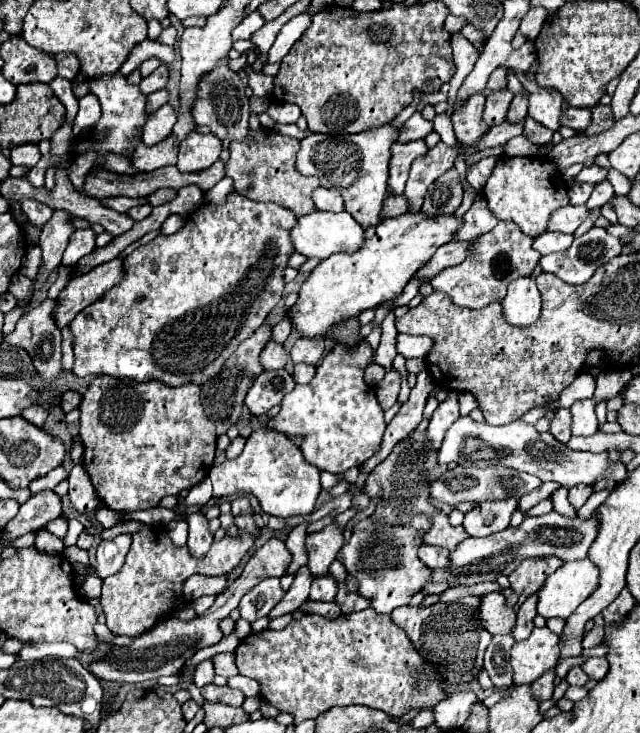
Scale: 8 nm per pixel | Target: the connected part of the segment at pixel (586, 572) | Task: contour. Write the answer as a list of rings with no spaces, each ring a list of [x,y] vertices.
[[[590,559],[564,563],[554,571],[538,591],[538,615],[544,619],[560,617],[568,619],[576,607],[588,599],[596,589],[598,571]]]

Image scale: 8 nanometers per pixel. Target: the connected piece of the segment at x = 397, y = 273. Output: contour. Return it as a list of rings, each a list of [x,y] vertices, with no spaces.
[[[422,211],[384,219],[380,227],[370,227],[364,233],[366,239],[356,253],[336,253],[320,261],[302,285],[298,303],[286,315],[292,319],[292,325],[300,331],[300,335],[324,337],[332,325],[346,317],[360,315],[366,309],[398,297],[418,269],[428,263],[440,245],[452,241],[462,225],[464,219],[456,215],[428,217]]]

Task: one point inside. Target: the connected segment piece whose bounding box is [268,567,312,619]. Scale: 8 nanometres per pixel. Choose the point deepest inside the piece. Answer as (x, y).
(298, 593)

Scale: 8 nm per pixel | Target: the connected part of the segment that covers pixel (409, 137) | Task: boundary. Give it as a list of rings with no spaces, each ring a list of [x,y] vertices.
[[[414,113],[414,115],[400,127],[398,141],[400,141],[400,143],[410,143],[410,141],[416,141],[416,139],[424,139],[430,131],[432,131],[432,121],[426,121],[420,113]]]

